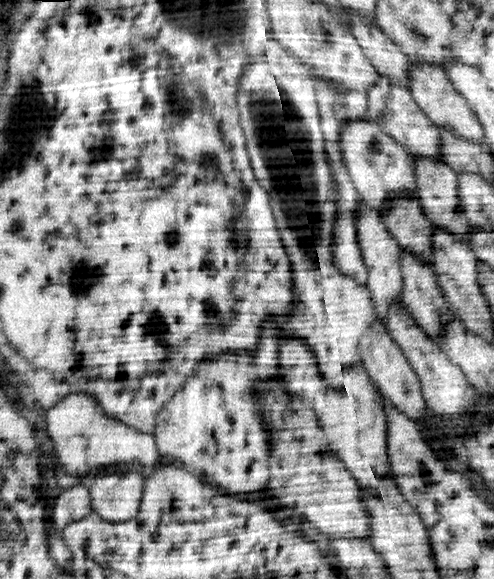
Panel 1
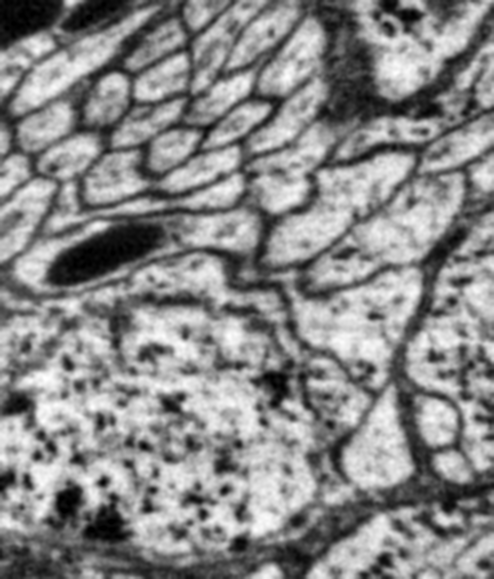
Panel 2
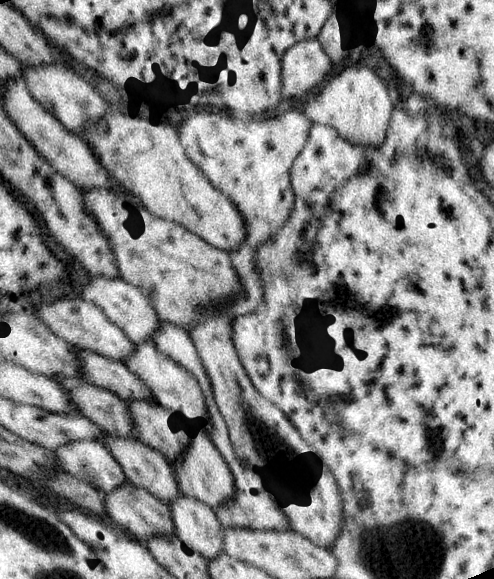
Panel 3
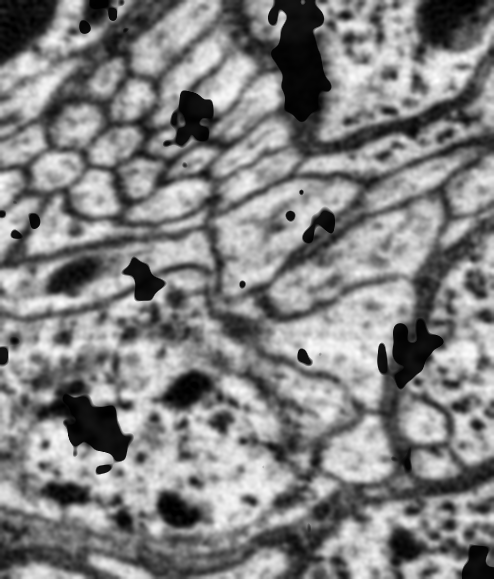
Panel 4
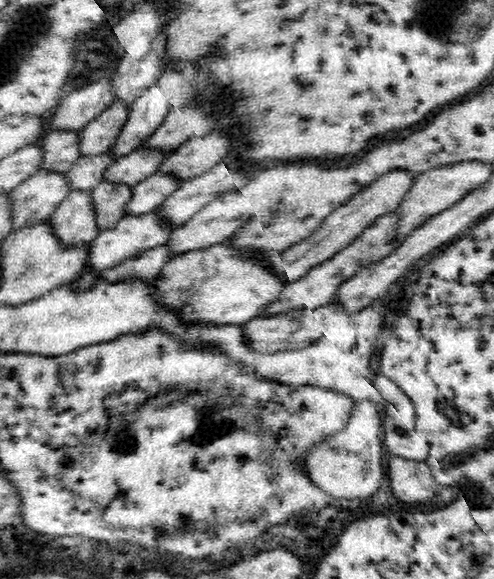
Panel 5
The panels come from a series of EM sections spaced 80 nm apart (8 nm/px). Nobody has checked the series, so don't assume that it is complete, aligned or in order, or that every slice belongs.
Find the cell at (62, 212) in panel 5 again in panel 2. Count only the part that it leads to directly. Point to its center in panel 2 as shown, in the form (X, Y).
(118, 176)

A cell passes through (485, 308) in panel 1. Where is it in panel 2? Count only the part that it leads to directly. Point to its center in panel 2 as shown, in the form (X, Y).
(227, 92)

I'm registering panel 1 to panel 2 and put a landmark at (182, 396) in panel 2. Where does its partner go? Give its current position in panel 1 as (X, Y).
(143, 237)

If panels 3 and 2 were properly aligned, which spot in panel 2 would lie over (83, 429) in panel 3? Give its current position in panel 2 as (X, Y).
(188, 94)

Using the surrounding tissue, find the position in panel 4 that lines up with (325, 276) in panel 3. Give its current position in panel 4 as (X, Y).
(222, 369)

